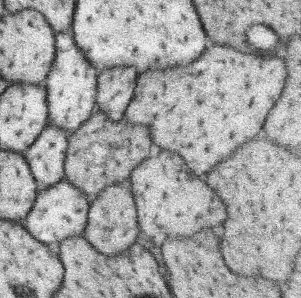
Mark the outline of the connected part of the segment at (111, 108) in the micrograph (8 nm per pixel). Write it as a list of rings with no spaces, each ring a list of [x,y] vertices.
[[[104,69],[97,79],[96,107],[113,121],[123,119],[125,107],[129,105],[135,89],[135,69]]]

